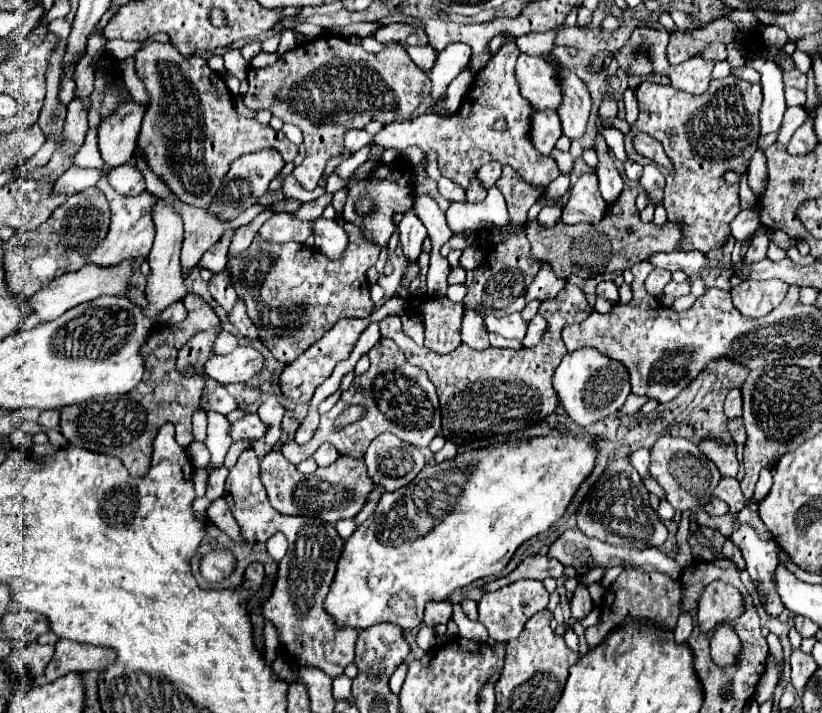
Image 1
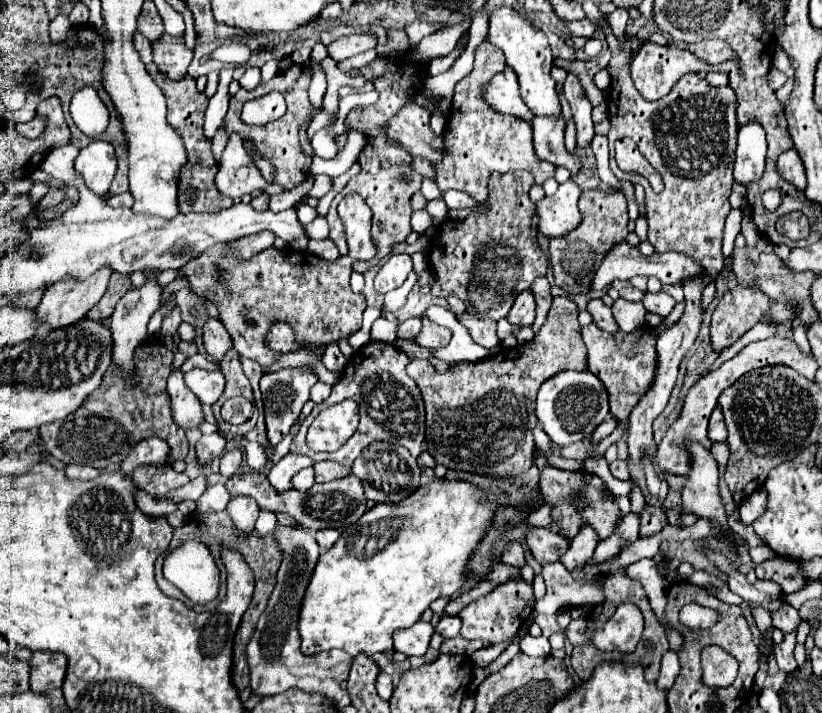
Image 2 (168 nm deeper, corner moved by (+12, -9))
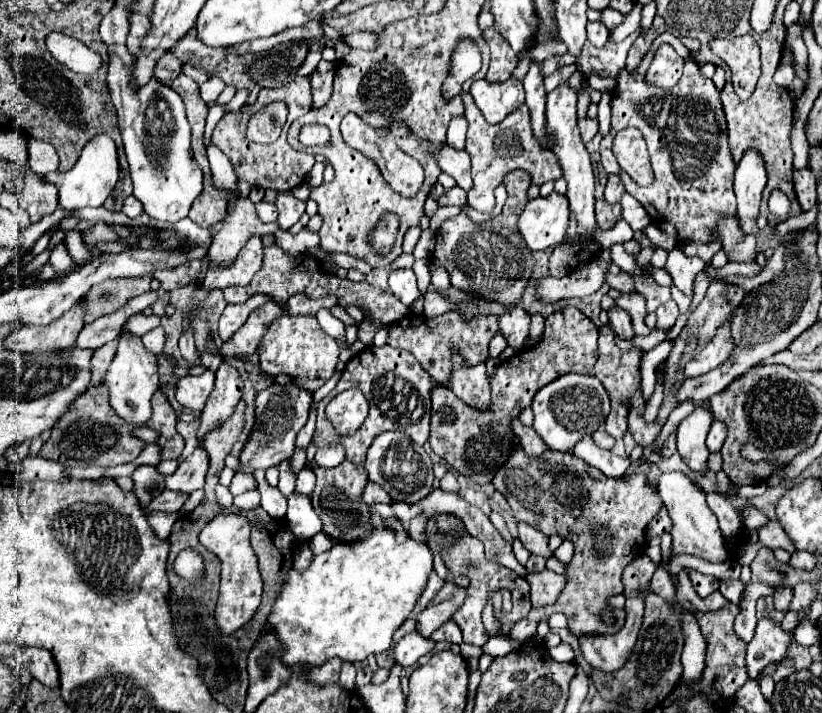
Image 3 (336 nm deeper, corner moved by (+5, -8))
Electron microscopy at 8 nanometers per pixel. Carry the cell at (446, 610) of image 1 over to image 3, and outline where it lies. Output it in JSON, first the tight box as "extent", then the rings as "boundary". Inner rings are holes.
{"extent":[393,632,435,668],"boundary":[[[411,632],[401,642],[395,644],[395,650],[393,650],[395,664],[399,664],[401,668],[413,668],[421,656],[433,650],[433,646],[435,642],[431,642],[429,638],[423,638],[421,634]]]}

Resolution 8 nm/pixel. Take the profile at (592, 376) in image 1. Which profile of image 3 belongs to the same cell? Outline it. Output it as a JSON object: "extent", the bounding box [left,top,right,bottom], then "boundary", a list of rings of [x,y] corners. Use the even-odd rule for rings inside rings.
{"extent":[531,374,609,452],"boundary":[[[567,374],[543,386],[531,402],[533,426],[545,446],[553,452],[571,452],[577,440],[597,432],[609,414],[609,396],[595,376]]]}

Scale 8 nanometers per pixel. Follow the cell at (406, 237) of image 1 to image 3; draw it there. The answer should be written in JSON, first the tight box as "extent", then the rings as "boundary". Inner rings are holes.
{"extent":[389,270,423,308],"boundary":[[[395,270],[395,272],[391,272],[389,288],[407,308],[411,308],[423,296],[423,292],[417,286],[417,278],[415,278],[413,270]]]}

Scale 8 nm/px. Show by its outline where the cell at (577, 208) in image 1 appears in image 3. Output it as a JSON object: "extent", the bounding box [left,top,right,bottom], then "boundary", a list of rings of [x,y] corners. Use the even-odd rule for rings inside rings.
{"extent":[517,194,569,252],"boundary":[[[561,194],[529,200],[517,220],[517,232],[531,252],[555,248],[565,238],[569,224],[569,200]]]}

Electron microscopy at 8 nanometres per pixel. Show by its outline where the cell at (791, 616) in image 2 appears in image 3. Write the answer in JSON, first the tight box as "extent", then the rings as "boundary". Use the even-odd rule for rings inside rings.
{"extent":[773,584,793,612],"boundary":[[[775,584],[775,592],[773,592],[773,606],[775,606],[775,610],[787,612],[791,598],[793,598],[791,588],[787,588],[783,584]]]}

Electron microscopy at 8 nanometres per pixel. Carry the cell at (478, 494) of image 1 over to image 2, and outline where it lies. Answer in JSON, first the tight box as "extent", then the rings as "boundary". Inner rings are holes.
{"extent":[298,479,508,657],"boundary":[[[462,479],[432,481],[396,505],[376,503],[356,521],[356,525],[342,531],[336,545],[324,551],[316,563],[298,623],[302,653],[316,655],[330,649],[342,649],[350,657],[356,657],[358,653],[374,655],[392,649],[394,631],[414,625],[432,601],[438,597],[452,597],[460,593],[464,585],[480,583],[480,579],[470,573],[470,561],[476,547],[494,527],[494,515],[508,507],[508,493],[498,491],[490,495],[488,489]]]}

